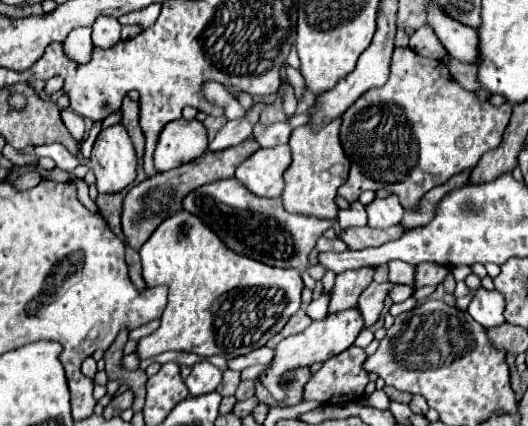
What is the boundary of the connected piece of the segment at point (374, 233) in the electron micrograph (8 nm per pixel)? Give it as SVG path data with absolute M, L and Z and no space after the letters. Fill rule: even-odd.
M393 225L389 229L373 229L373 227L351 227L341 233L341 239L349 245L349 249L365 249L379 247L391 239L399 239L407 229L401 225Z

